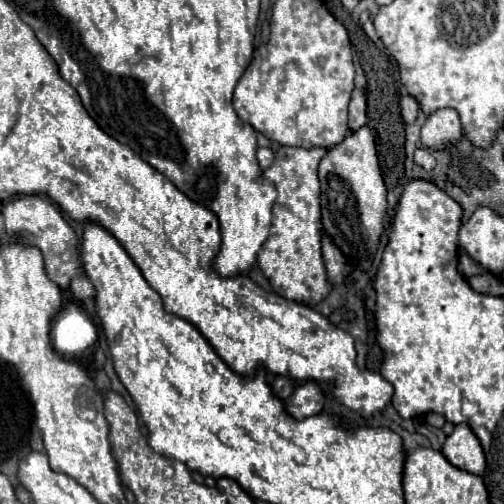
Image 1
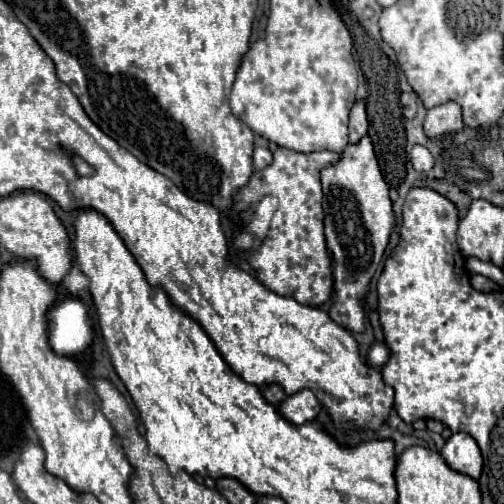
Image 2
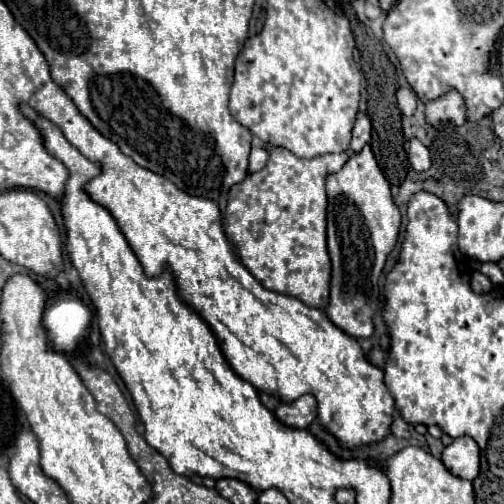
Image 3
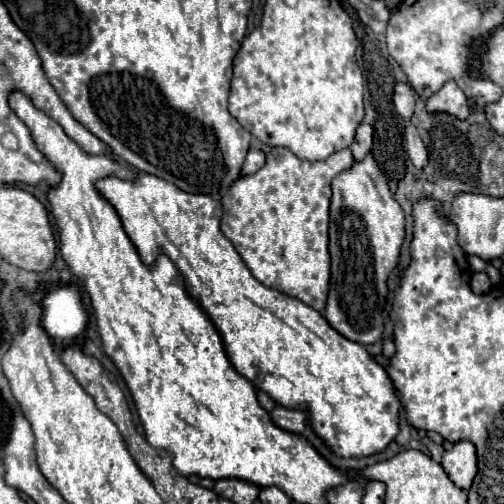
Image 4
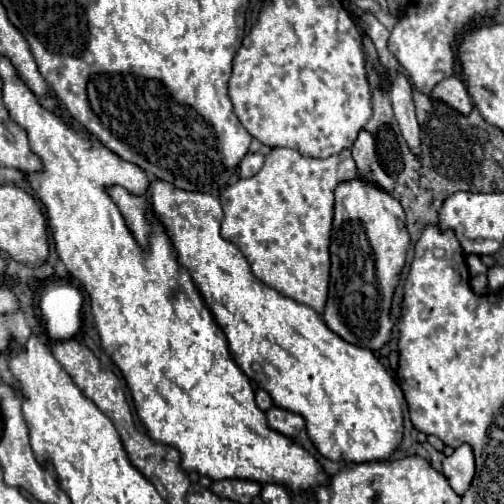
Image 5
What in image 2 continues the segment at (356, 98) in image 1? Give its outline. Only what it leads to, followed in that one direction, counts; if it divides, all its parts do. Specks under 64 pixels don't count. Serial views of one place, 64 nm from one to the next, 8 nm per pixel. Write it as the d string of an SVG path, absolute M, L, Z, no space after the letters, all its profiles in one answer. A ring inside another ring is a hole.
M356 102L352 112L350 112L350 142L358 144L360 138L368 134L368 118L366 118L366 108L362 102Z

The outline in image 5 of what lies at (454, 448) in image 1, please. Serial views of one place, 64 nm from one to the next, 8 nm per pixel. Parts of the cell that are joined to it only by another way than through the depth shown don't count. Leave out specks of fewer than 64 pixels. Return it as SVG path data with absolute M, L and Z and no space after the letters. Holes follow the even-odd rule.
M462 444L454 450L452 456L444 458L442 462L442 474L446 476L452 490L462 496L474 478L474 454L468 444Z

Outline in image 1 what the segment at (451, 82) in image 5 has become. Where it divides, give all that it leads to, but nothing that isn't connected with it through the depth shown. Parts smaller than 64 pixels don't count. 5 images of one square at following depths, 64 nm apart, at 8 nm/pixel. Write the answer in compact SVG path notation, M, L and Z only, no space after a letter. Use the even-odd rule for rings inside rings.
M440 108L430 114L422 126L422 144L426 148L444 148L462 136L462 124L454 108Z

